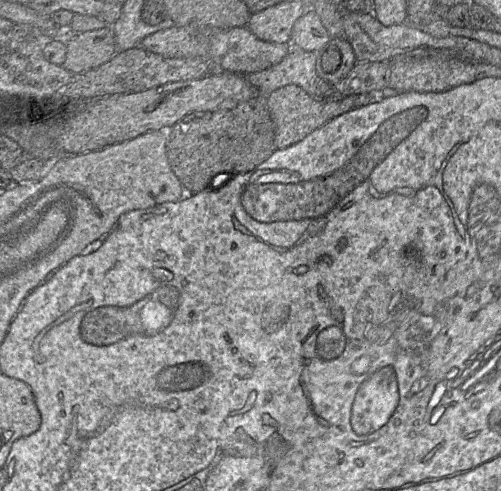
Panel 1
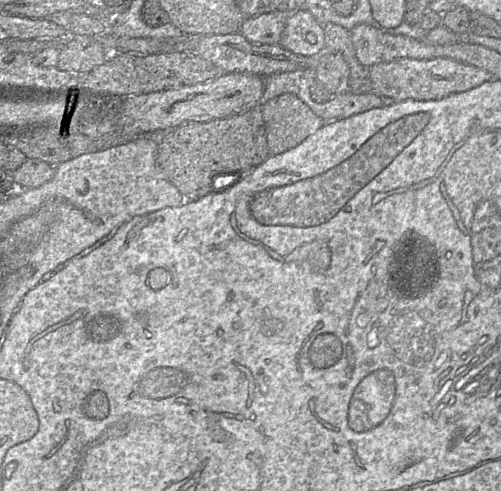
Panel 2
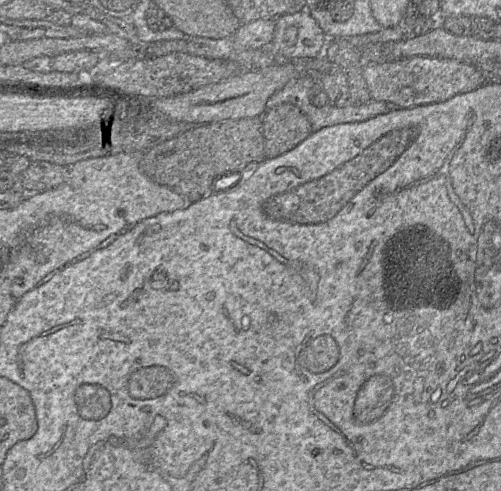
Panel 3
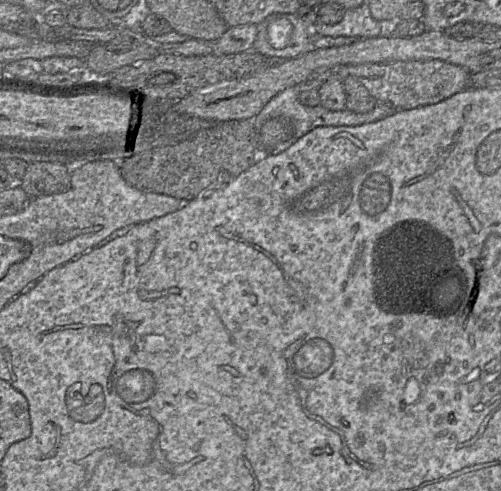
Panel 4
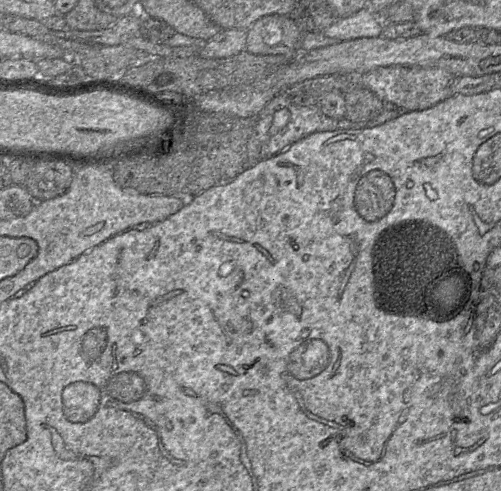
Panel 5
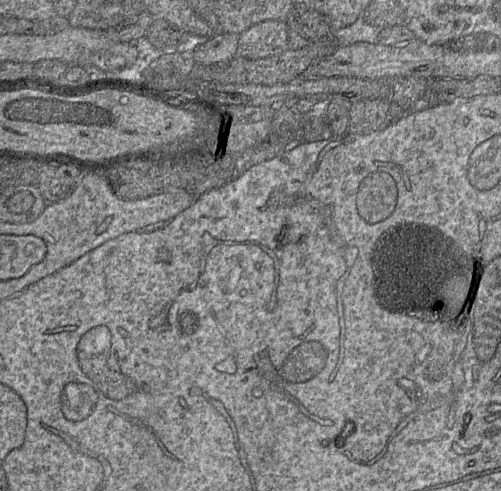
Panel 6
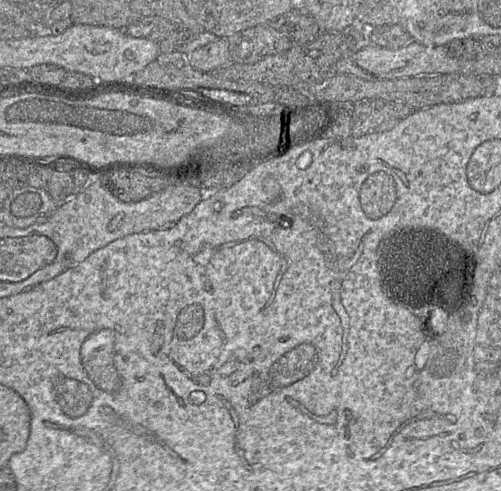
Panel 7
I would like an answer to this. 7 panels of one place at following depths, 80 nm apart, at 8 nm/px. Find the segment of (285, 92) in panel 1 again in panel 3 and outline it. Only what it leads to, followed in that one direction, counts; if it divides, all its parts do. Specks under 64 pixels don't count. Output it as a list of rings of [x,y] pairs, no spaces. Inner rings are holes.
[[[291,103],[266,110],[261,117],[266,159],[284,154],[313,133],[307,116]]]

